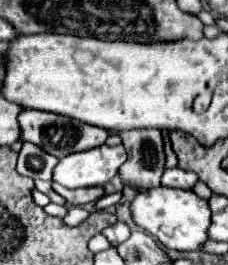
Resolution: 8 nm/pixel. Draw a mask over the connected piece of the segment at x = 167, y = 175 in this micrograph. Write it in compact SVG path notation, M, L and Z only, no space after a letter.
M168 168L162 176L164 186L174 186L174 188L184 188L190 190L198 182L198 176L194 172L186 172L182 168Z

